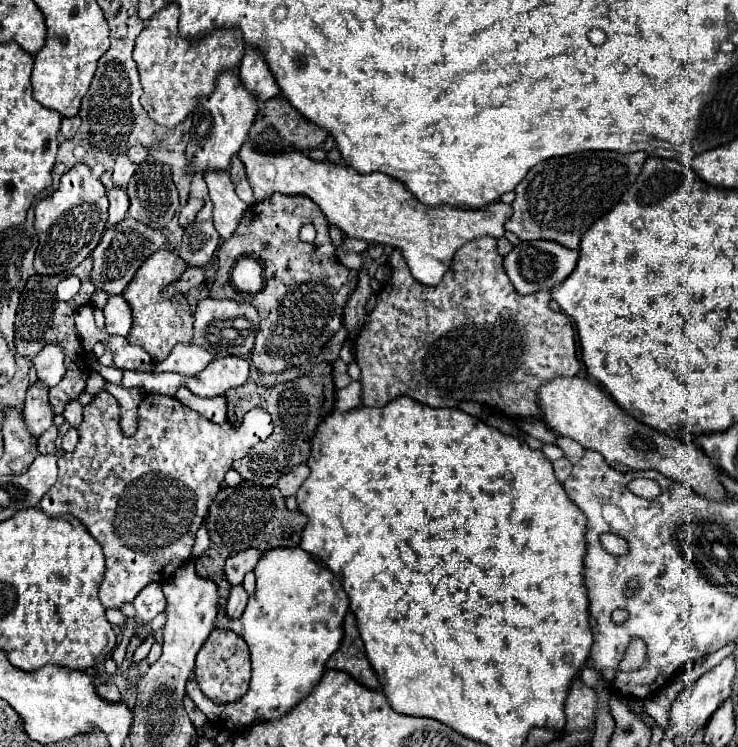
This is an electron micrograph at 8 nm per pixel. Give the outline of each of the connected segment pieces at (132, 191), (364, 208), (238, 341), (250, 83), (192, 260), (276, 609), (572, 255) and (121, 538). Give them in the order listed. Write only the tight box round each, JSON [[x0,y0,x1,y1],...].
[[127,159,179,231],[239,143,513,285],[193,299,259,357],[239,47,279,103],[179,221,219,267],[187,547,349,731],[503,241,579,295],[43,391,273,609]]

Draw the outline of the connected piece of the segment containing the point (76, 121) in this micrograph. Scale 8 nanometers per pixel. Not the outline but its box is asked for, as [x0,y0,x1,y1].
[61,117,81,139]

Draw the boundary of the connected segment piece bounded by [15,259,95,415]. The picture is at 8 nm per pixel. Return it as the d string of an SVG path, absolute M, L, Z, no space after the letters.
M85 259L77 269L75 269L75 275L81 279L83 285L87 287L81 287L79 293L75 295L77 299L69 301L69 303L63 303L55 297L55 283L51 283L53 279L51 277L45 277L45 275L33 275L27 285L25 285L25 291L21 295L21 301L19 301L19 309L17 309L17 321L15 321L15 349L21 357L25 359L33 359L45 345L49 343L57 343L63 347L65 351L65 367L67 367L67 373L65 377L61 379L61 383L57 387L53 387L49 391L49 401L51 401L51 407L53 407L53 413L59 415L63 413L65 405L73 399L77 399L83 389L85 389L85 383L87 383L87 377L89 377L89 367L85 363L85 357L83 357L83 345L79 341L79 335L75 331L75 323L73 323L73 313L77 307L81 305L87 305L89 303L89 297L91 293L95 291L93 283L89 281L89 271L91 271L91 259Z

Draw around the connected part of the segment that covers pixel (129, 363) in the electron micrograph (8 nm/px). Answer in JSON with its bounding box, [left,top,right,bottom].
[105,335,155,373]

